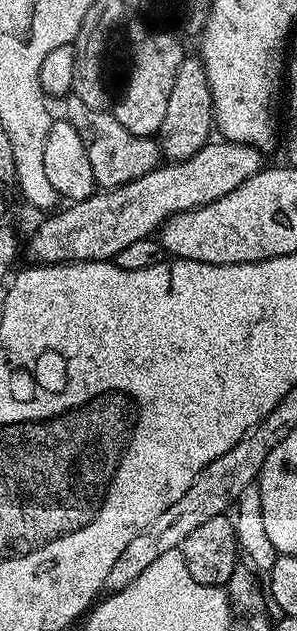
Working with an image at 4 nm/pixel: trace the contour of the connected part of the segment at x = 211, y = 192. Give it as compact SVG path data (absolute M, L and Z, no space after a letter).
M209 141L198 152L193 153L186 160L180 160L178 162L167 162L165 165L159 165L154 170L144 173L144 177L139 179L133 179L128 181L124 185L119 187L107 187L105 189L95 190L93 195L90 195L87 199L80 199L71 202L69 205L63 206L61 209L55 210L53 213L47 214L46 219L34 232L30 235L30 240L25 240L24 247L30 250L30 255L35 264L41 265L44 263L105 263L112 261L116 257L116 253L120 253L120 249L125 249L127 245L132 245L132 241L140 241L141 239L149 239L161 228L162 224L170 219L176 213L184 213L185 211L191 211L197 207L203 207L208 205L212 201L218 201L220 197L224 197L224 193L232 193L232 189L236 189L236 185L244 185L244 181L248 181L248 177L252 177L257 171L262 170L264 166L264 160L262 160L263 152L259 148L252 147L248 143L232 143L229 141Z

